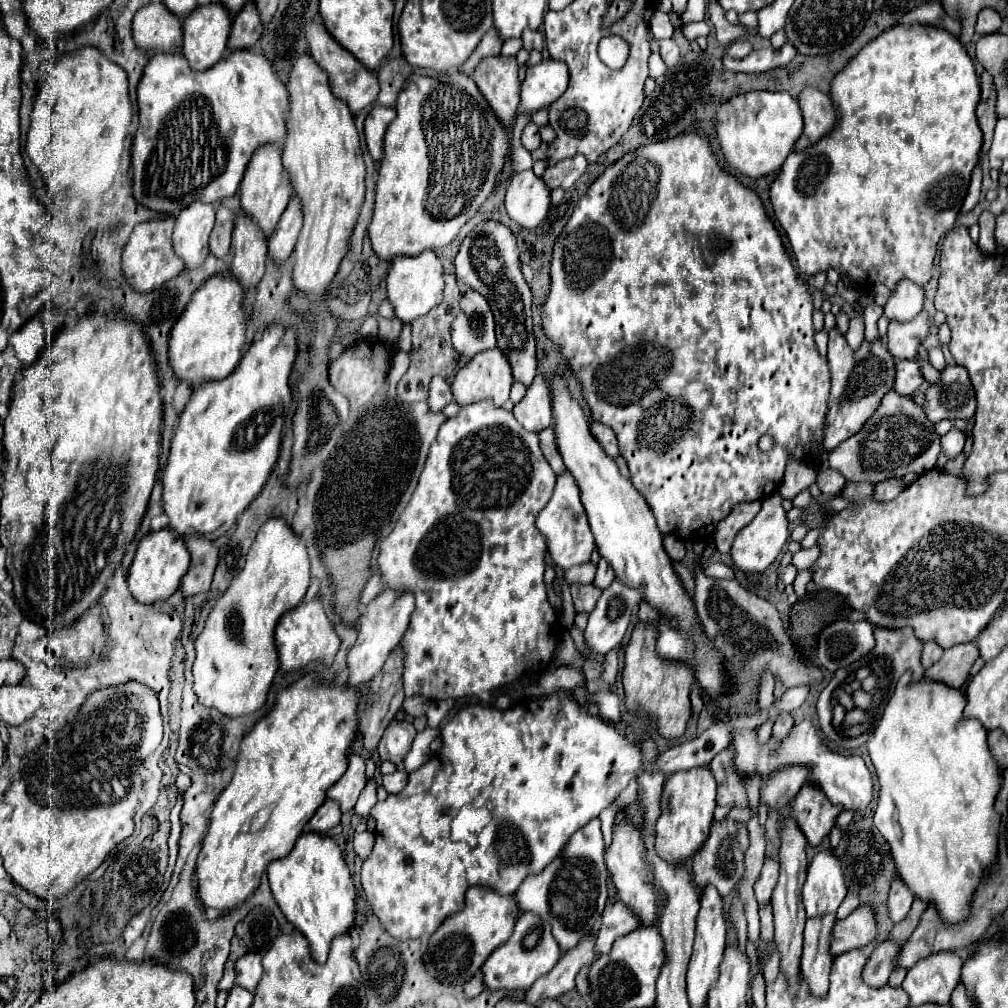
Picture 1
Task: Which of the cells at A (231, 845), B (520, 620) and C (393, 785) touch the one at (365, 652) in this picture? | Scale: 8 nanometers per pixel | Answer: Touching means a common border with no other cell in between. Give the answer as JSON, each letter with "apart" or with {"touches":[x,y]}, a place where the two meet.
{"A":{"touches":[351,686]},"B":{"touches":[411,610]},"C":"apart"}

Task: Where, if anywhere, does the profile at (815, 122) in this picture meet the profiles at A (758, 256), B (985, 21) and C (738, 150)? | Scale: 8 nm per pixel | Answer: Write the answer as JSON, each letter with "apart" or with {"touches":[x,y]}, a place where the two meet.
{"A":"apart","B":"apart","C":{"touches":[802,115]}}

